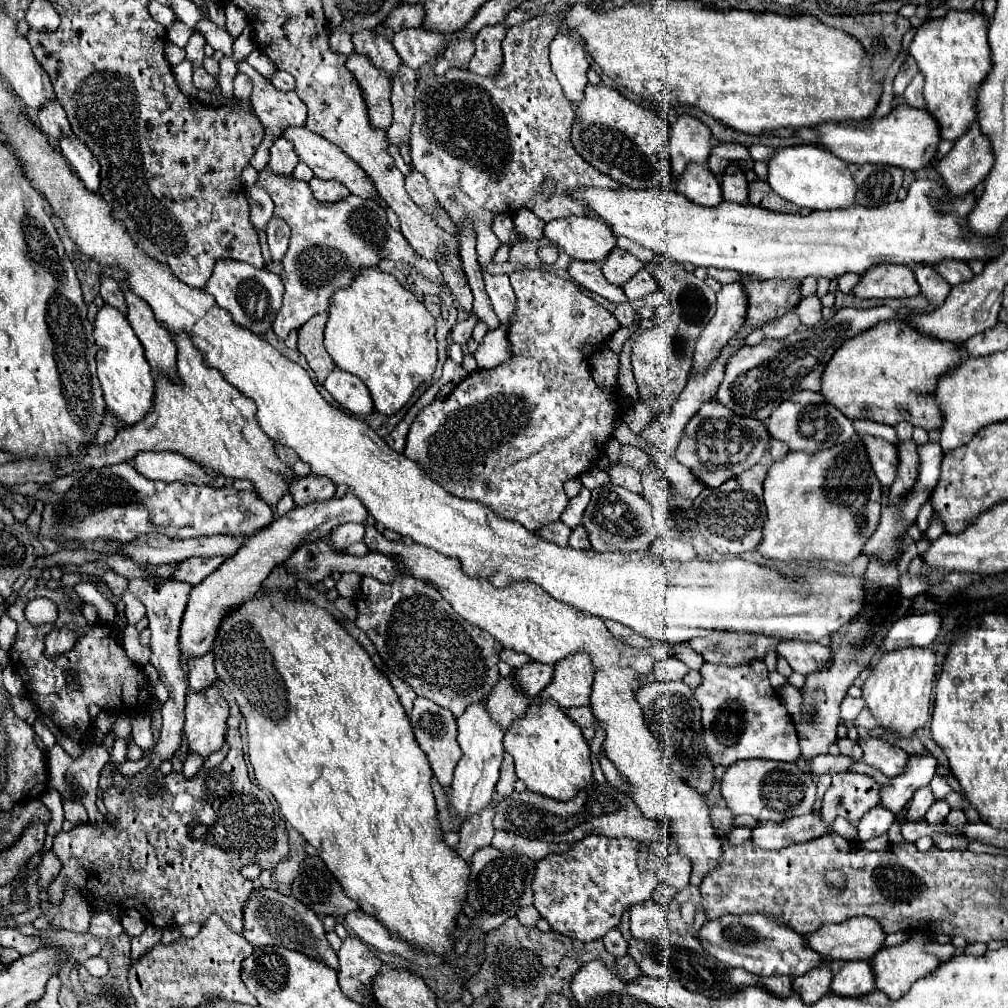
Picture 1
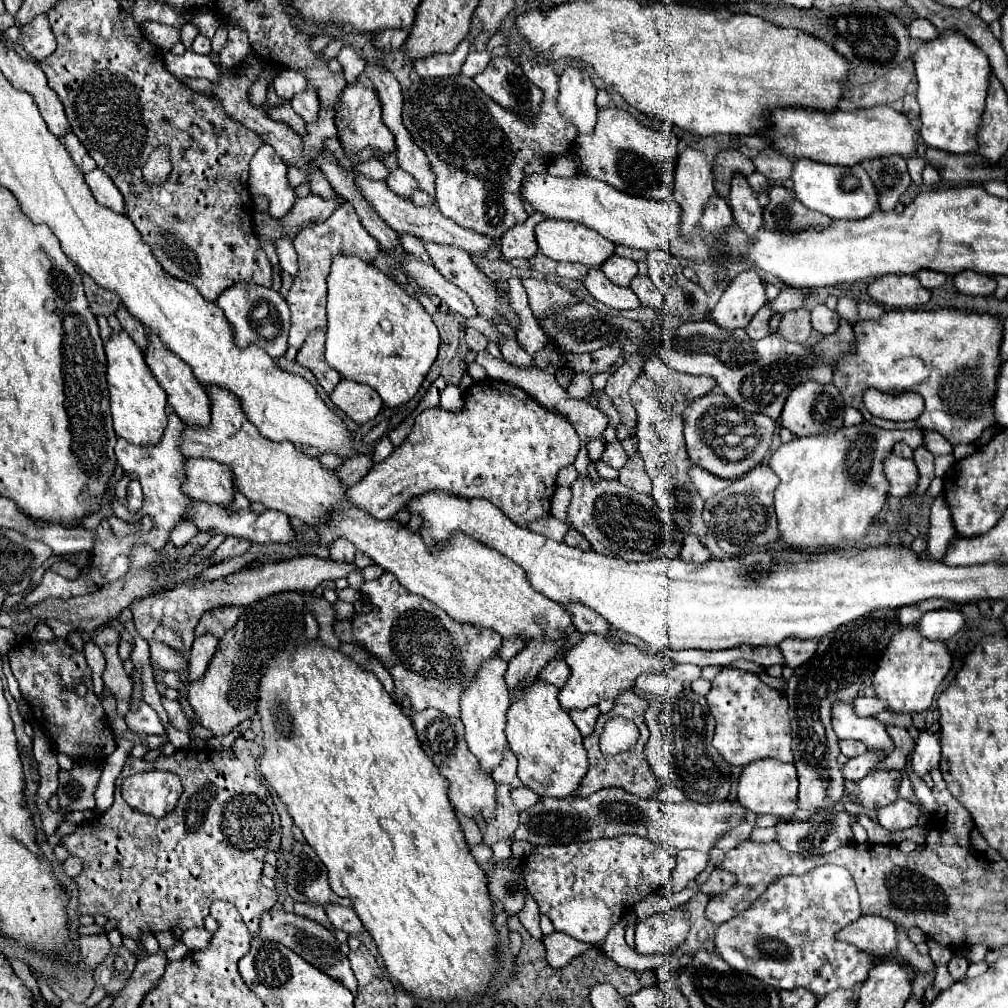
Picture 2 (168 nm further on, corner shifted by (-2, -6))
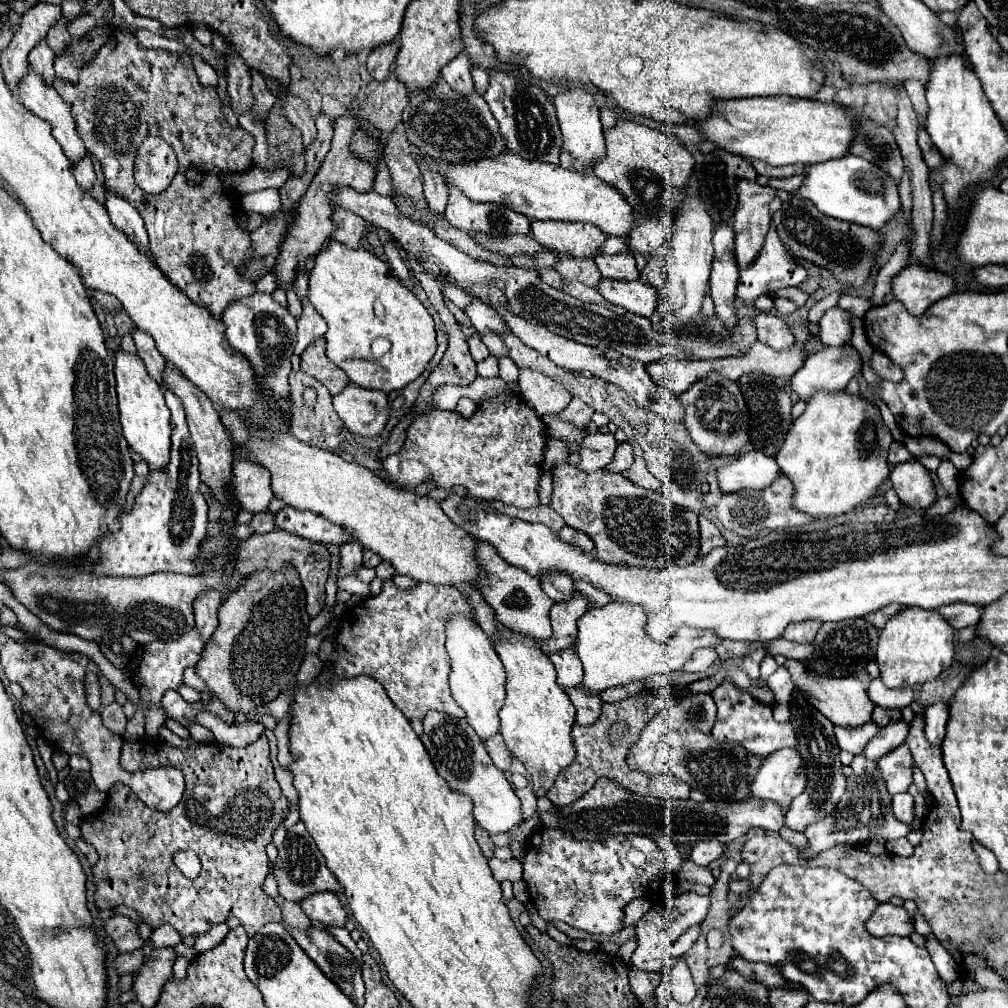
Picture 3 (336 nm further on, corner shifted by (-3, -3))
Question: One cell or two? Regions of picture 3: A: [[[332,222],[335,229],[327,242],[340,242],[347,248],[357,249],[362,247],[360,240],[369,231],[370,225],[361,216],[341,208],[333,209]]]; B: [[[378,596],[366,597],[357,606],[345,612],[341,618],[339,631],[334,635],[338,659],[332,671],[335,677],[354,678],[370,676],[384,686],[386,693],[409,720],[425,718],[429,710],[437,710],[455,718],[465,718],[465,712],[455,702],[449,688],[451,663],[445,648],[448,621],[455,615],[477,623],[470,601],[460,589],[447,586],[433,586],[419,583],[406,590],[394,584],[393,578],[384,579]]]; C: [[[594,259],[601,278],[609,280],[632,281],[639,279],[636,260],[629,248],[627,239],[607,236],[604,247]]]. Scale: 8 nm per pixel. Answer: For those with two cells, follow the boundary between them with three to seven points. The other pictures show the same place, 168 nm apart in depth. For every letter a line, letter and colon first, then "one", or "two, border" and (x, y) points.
A: one
B: one
C: two, border (630, 252), (615, 253), (601, 254)

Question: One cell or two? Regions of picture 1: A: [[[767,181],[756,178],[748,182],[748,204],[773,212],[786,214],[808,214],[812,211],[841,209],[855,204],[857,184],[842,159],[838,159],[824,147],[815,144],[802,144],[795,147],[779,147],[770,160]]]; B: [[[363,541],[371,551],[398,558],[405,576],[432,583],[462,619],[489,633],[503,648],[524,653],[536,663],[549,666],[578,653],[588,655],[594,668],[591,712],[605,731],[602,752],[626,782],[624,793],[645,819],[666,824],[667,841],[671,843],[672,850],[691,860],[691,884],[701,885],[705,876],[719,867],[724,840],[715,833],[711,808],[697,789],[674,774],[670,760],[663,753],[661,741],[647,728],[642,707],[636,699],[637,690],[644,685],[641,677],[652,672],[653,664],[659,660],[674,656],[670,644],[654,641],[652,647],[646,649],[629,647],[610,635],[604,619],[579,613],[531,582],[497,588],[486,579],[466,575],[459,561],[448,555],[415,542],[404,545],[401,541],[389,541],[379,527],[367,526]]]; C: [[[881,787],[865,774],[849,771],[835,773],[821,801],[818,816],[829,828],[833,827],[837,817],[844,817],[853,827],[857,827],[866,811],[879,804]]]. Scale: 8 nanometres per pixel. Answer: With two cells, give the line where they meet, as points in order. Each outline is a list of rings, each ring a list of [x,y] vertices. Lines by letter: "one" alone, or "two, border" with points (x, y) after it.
A: two, border (767, 181), (770, 188), (781, 197), (810, 211)
B: one
C: one

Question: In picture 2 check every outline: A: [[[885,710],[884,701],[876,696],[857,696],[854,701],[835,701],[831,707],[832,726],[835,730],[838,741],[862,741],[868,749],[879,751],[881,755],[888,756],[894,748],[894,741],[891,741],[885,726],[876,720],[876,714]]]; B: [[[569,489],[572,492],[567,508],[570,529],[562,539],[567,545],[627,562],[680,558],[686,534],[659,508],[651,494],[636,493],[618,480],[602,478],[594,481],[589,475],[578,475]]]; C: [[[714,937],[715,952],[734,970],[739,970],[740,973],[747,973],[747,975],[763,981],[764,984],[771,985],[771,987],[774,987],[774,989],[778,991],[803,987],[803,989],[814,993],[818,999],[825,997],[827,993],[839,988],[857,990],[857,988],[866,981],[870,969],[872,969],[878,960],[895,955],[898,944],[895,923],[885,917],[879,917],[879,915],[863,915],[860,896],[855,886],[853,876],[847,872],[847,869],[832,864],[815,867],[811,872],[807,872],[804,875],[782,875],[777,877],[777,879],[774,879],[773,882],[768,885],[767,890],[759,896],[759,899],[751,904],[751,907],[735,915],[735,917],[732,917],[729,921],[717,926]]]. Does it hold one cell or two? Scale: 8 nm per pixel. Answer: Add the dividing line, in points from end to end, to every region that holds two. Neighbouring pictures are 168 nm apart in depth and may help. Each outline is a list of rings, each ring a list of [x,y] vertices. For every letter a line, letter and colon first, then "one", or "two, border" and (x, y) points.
A: two, border (854, 701), (853, 708), (860, 715), (875, 716)
B: two, border (570, 527), (572, 526), (590, 544), (592, 549)
C: two, border (863, 915), (849, 922), (836, 935), (841, 940), (850, 942), (881, 958)

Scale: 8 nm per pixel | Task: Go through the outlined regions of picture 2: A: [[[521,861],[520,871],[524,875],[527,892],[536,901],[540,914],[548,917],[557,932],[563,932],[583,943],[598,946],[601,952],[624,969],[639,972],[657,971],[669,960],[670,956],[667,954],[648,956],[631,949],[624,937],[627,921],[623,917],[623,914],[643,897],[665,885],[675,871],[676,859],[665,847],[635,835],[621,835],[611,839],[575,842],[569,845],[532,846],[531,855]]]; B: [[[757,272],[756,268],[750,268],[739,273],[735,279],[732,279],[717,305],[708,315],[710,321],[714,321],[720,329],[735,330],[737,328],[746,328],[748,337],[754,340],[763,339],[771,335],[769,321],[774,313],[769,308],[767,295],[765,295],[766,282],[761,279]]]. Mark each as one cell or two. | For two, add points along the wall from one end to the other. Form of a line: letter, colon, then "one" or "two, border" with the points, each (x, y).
A: two, border (622, 916), (608, 931), (597, 945)
B: two, border (767, 304), (751, 318), (746, 327)

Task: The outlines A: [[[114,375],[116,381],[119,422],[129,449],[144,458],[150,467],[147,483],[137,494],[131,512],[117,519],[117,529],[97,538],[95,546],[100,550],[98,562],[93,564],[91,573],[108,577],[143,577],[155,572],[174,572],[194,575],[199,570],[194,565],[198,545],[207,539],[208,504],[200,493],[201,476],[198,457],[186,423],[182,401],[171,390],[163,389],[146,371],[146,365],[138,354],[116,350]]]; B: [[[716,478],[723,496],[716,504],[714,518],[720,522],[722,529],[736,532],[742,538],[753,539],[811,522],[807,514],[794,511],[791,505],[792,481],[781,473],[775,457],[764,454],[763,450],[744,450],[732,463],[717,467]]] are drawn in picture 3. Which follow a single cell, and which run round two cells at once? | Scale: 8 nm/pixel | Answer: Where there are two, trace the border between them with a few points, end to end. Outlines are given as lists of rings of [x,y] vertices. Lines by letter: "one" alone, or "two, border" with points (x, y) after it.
A: two, border (164, 390), (164, 403), (171, 417), (168, 461), (163, 468), (150, 467)
B: two, border (780, 472), (762, 488), (744, 488), (723, 493)

